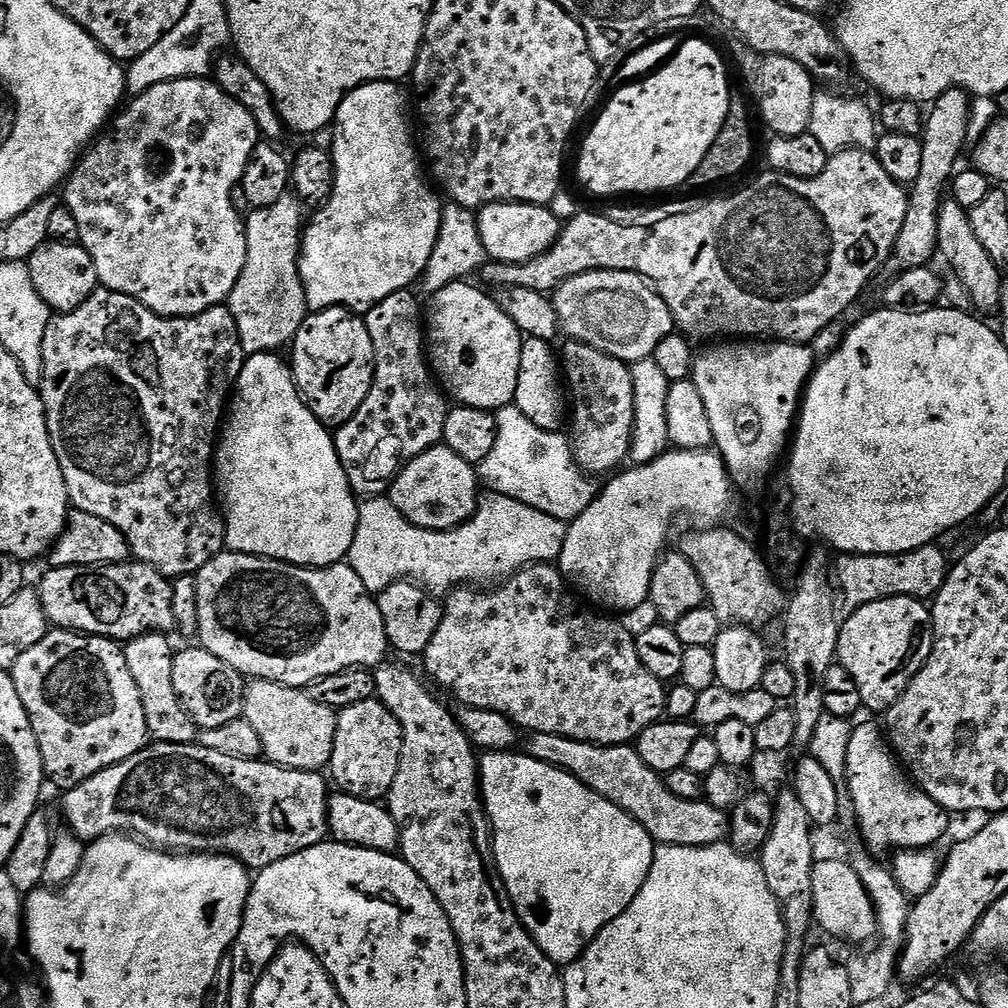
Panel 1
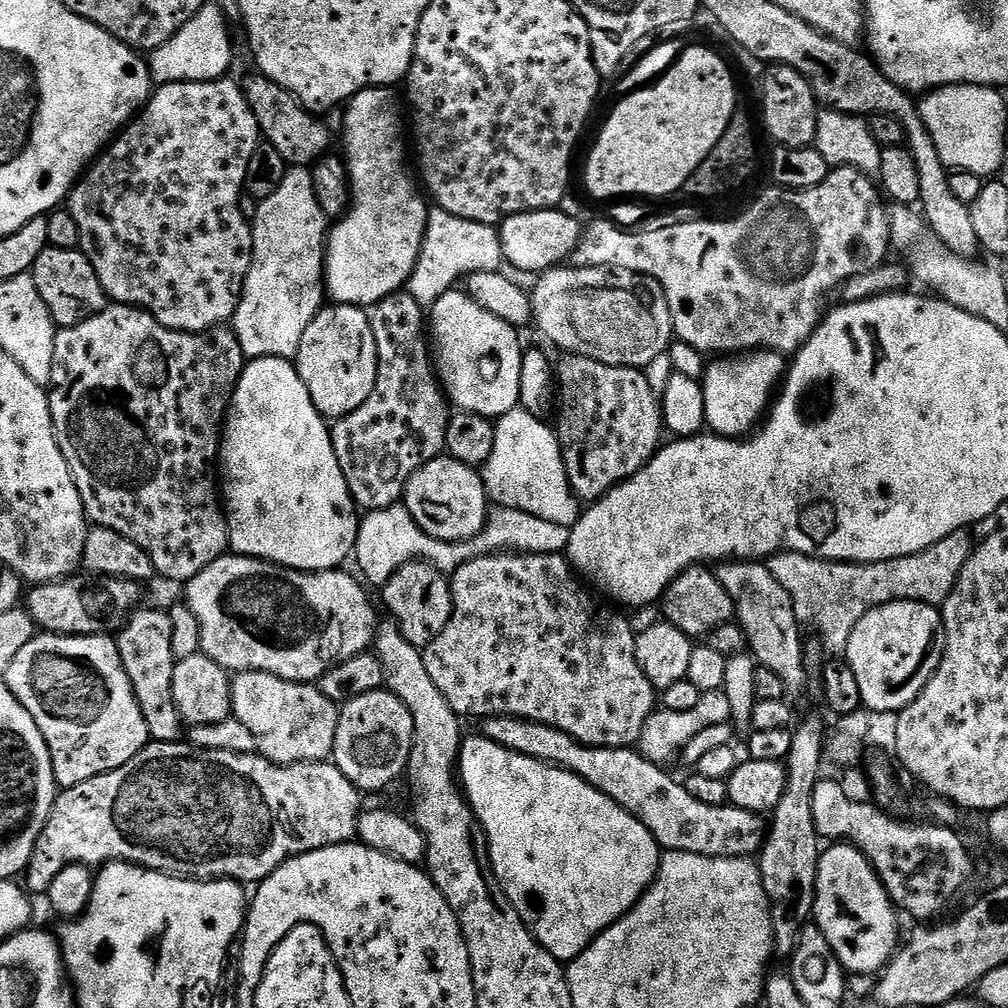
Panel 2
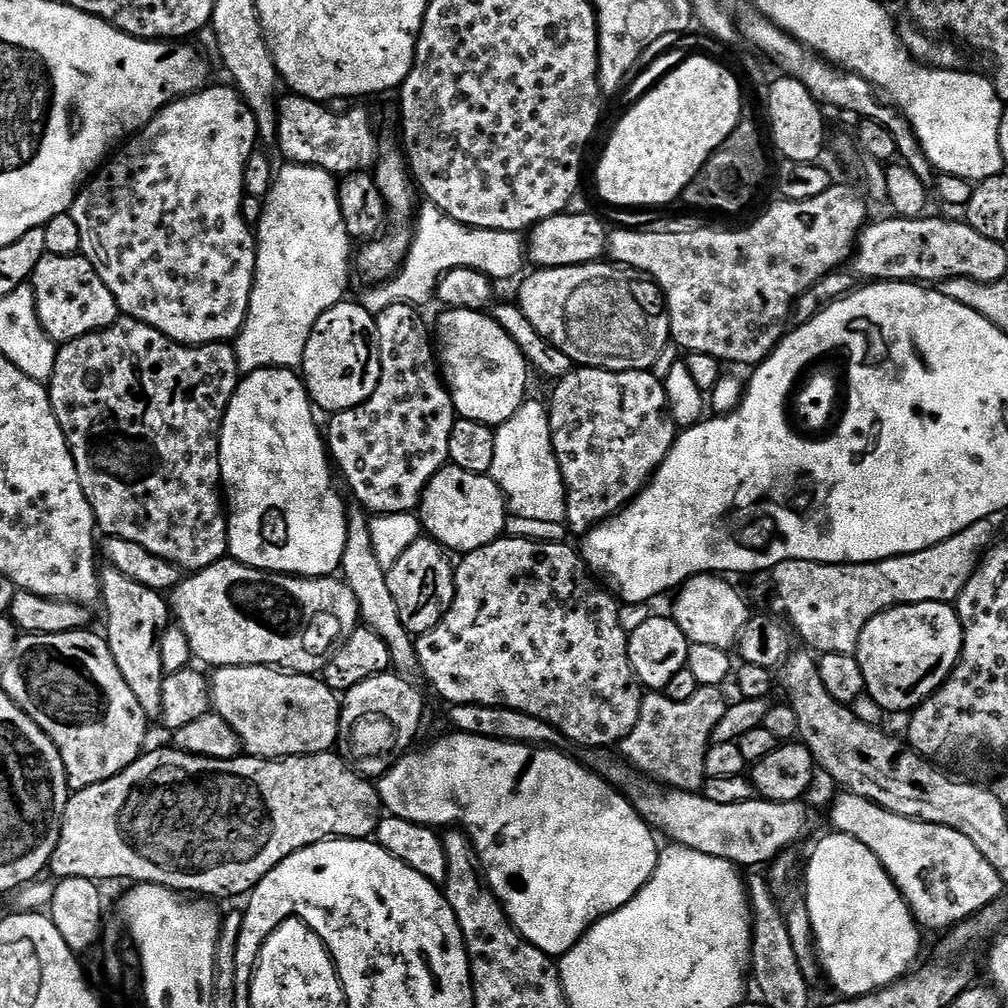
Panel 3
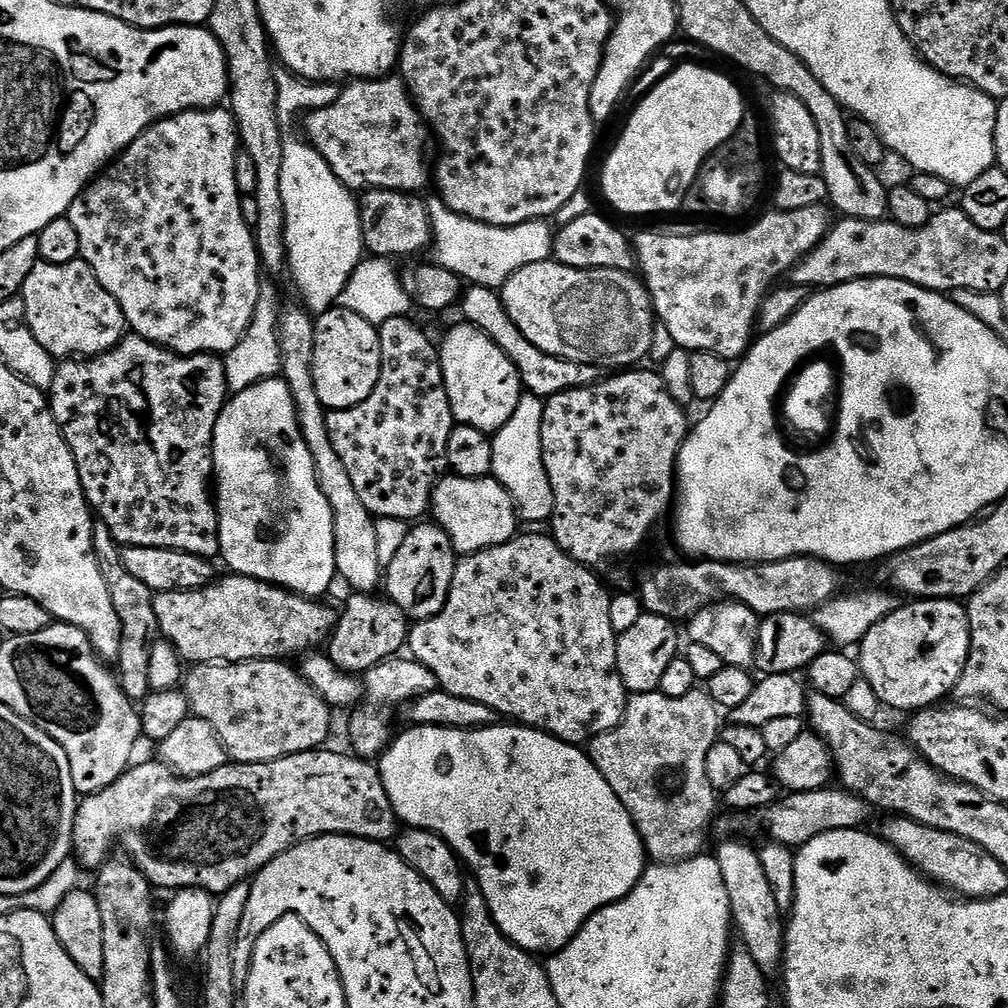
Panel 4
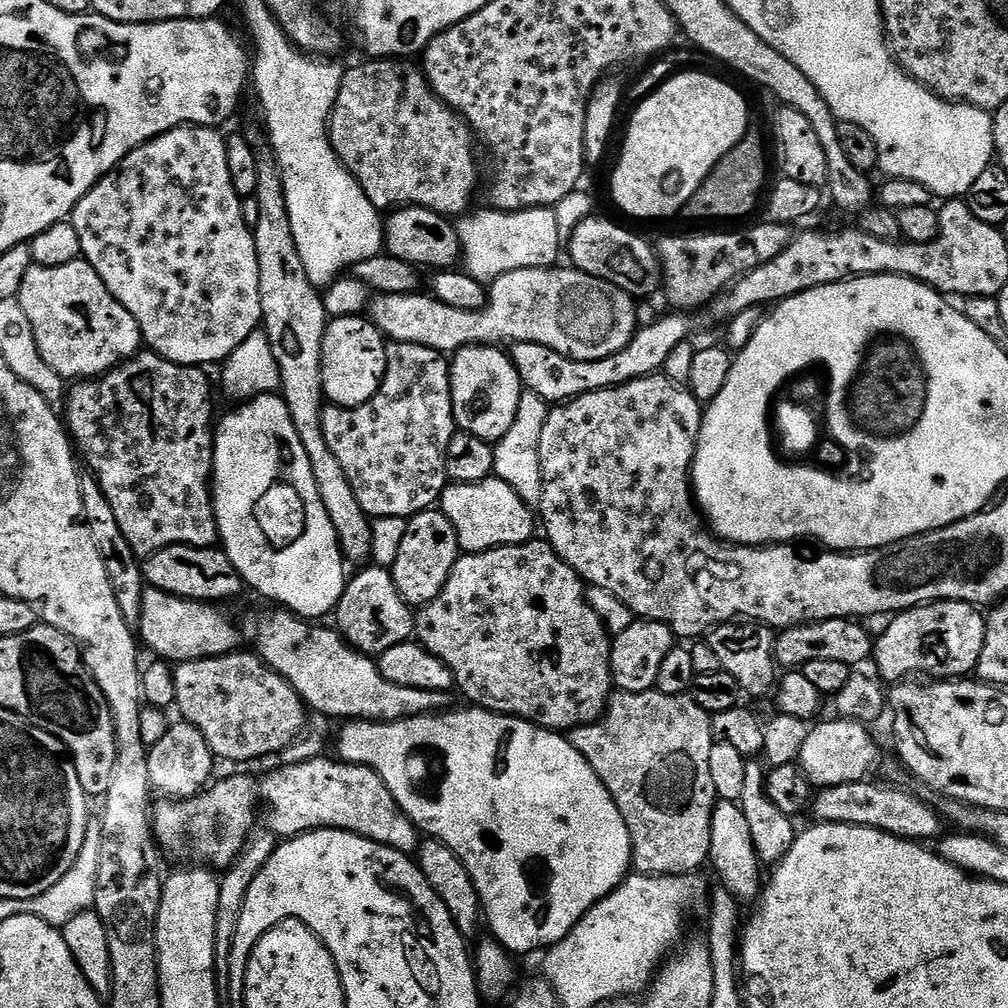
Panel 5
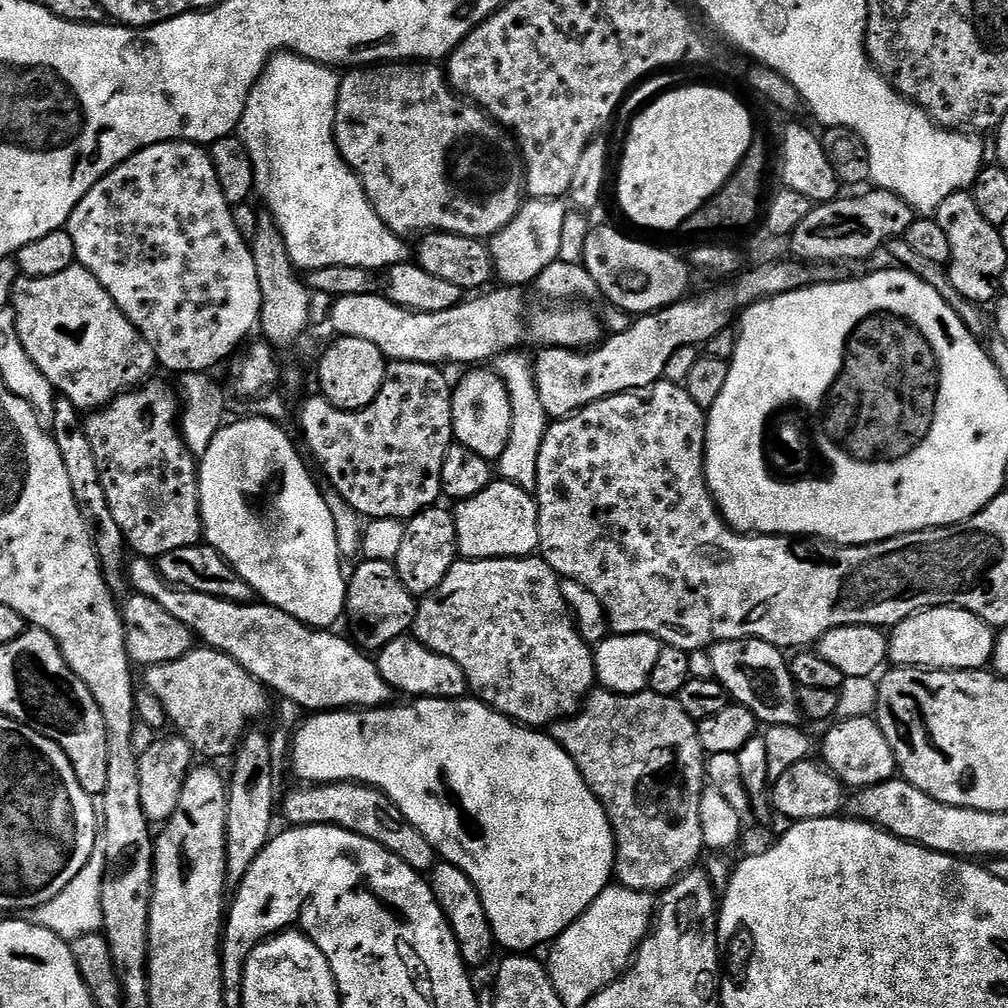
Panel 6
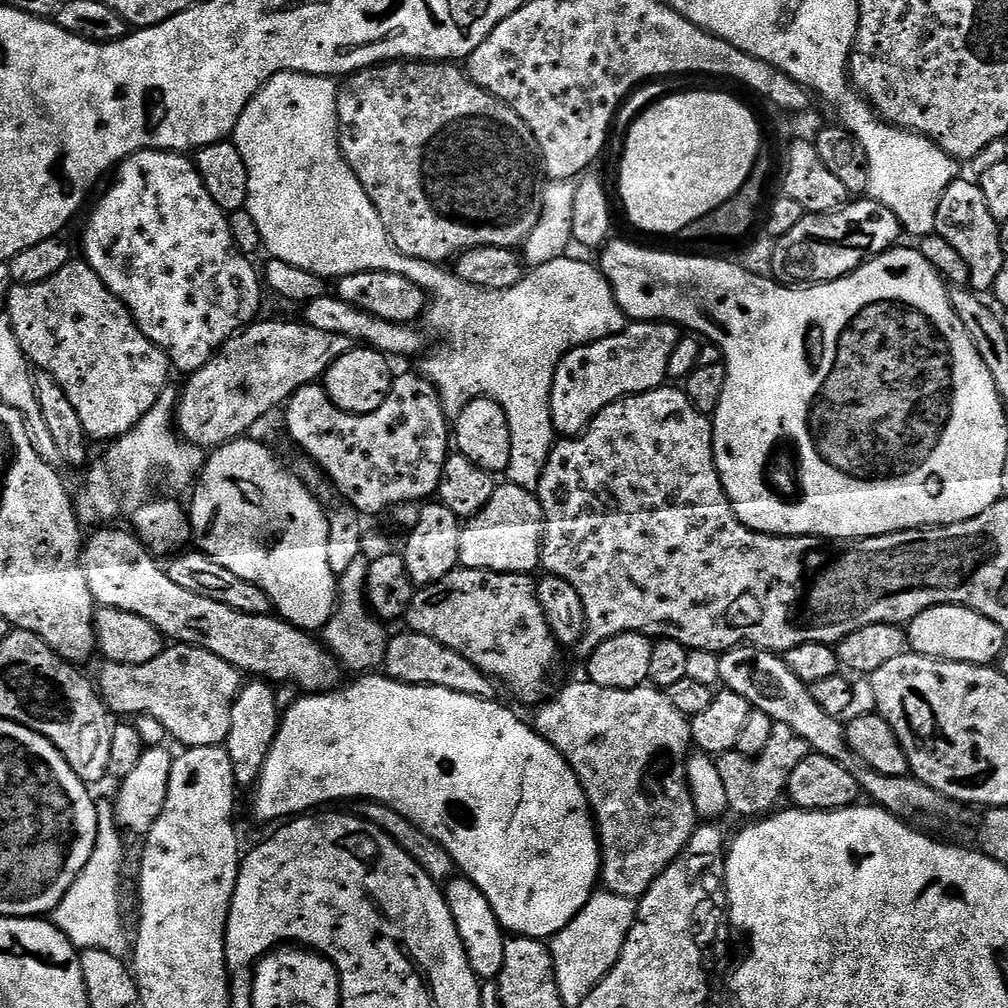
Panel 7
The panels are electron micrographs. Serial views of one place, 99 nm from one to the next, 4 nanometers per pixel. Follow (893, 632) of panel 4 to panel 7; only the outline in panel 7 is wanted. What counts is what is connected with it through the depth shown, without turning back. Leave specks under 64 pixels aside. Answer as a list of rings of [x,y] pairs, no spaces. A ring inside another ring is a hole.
[[[936,604],[933,608],[922,610],[922,614],[918,614],[906,625],[907,647],[917,656],[929,656],[932,660],[988,666],[1005,655],[1004,640],[1006,633],[1002,626],[960,604]]]

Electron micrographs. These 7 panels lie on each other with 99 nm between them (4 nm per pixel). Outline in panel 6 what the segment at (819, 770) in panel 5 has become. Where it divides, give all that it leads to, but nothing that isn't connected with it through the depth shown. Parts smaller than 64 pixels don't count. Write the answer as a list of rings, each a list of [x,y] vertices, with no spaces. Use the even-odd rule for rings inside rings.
[[[872,716],[850,718],[833,723],[824,736],[823,763],[852,790],[869,788],[893,779],[898,769],[894,750],[890,750],[890,742],[886,742],[886,734],[882,734],[879,724]]]

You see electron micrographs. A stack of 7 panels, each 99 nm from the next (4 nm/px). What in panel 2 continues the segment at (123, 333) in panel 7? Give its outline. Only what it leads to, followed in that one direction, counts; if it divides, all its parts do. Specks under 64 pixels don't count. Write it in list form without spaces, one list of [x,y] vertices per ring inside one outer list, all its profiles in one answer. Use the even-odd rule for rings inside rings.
[[[44,248],[42,254],[38,254],[30,274],[34,278],[34,286],[38,286],[38,294],[42,294],[42,302],[46,302],[53,320],[60,328],[73,328],[106,306],[104,287],[102,282],[98,282],[94,266],[77,249]]]

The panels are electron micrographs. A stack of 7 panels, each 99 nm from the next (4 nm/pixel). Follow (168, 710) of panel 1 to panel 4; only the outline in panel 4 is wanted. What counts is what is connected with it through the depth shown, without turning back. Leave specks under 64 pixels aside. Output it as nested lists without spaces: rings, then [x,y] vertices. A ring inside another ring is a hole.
[[[99,522],[92,525],[94,550],[98,558],[98,566],[106,578],[106,586],[110,590],[110,598],[114,602],[114,610],[118,610],[118,618],[122,626],[122,646],[118,661],[118,679],[122,690],[134,702],[142,702],[152,692],[150,684],[151,648],[160,636],[158,618],[154,614],[152,597],[154,593],[143,582],[138,582],[134,574],[124,569],[122,548],[110,534],[106,525]]]

